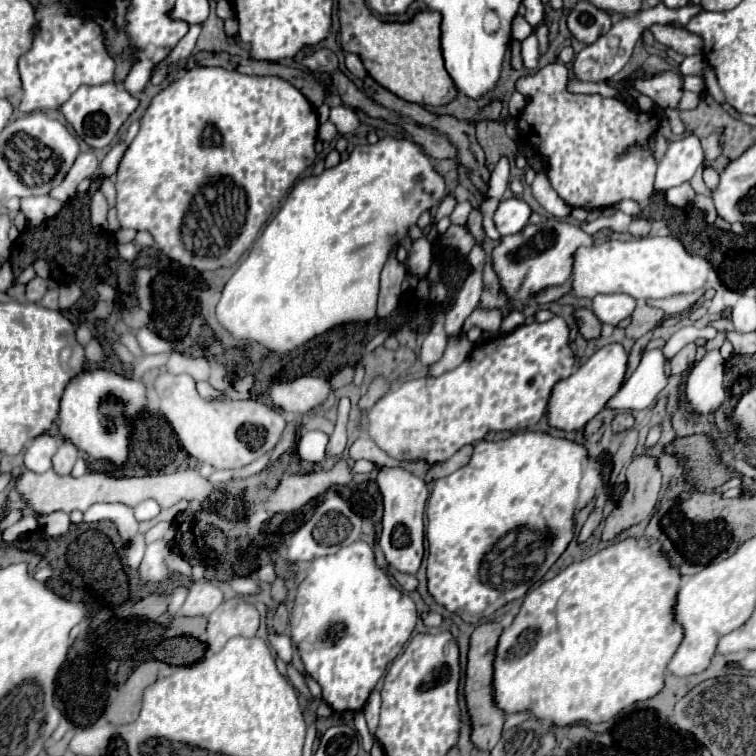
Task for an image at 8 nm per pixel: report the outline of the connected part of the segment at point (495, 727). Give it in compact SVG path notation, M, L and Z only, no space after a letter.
M487 622L475 628L469 644L469 662L467 662L467 682L465 682L465 694L467 694L467 706L473 718L473 742L477 748L491 750L501 738L503 724L505 724L505 712L501 708L495 708L495 698L493 698L493 658L495 658L495 648L497 640L503 632L503 626L499 622Z

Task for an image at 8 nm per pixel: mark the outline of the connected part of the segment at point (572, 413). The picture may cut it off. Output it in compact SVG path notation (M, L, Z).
M607 344L599 348L585 364L579 366L575 374L571 374L567 380L557 382L551 400L549 400L549 424L559 430L579 430L583 428L593 416L597 416L605 404L619 392L625 380L629 354L621 344Z

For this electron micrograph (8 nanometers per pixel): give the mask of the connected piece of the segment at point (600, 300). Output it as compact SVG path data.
M599 294L593 298L595 316L611 326L629 318L635 310L635 300L627 294Z

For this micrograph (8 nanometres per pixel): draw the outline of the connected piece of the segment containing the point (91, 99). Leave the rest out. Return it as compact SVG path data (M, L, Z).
M107 82L99 86L79 86L77 92L61 106L61 112L89 146L105 148L111 144L121 124L135 112L137 106L139 100L135 96L131 96L127 90L121 90L115 82Z

